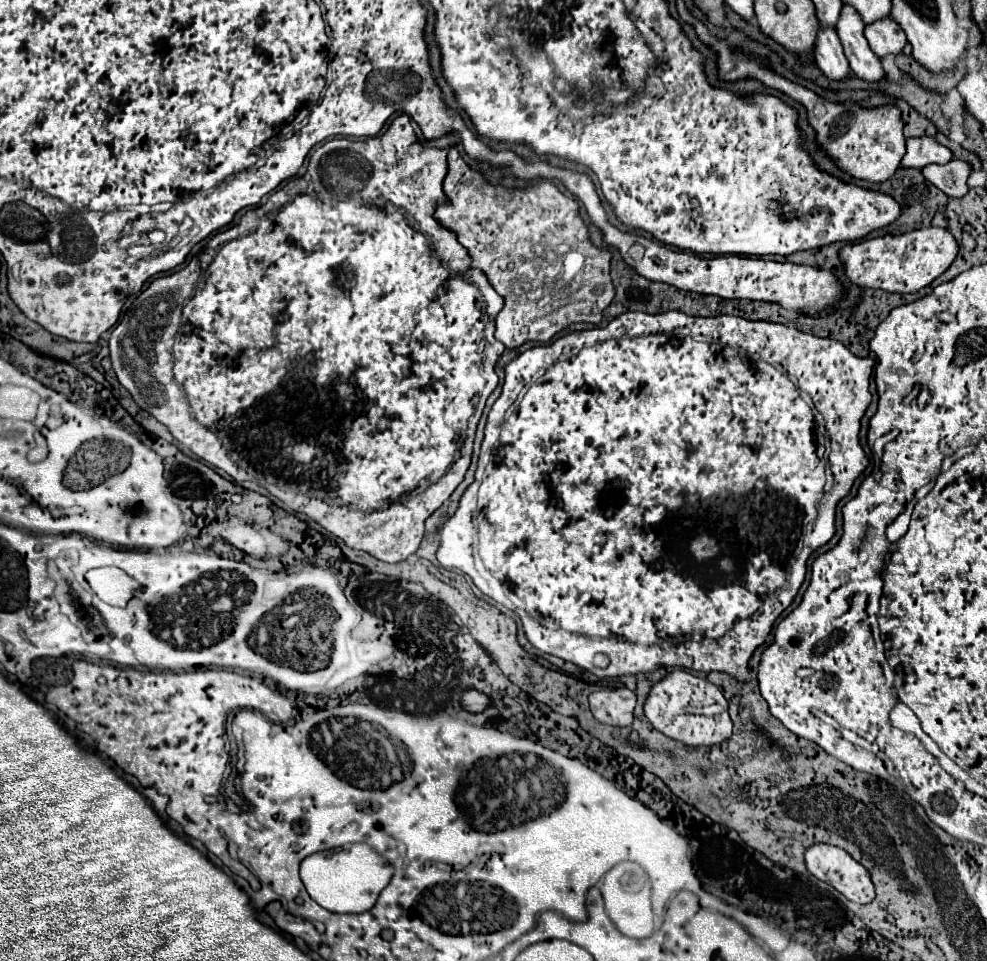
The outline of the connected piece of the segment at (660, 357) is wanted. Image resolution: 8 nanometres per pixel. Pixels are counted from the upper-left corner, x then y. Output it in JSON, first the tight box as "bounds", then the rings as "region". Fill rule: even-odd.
{"bounds":[438,311,874,681],"region":[[[628,311],[628,313],[622,313],[618,315],[616,319],[612,319],[604,329],[588,329],[588,331],[576,331],[576,333],[570,333],[568,337],[560,337],[552,343],[545,345],[536,345],[532,347],[530,351],[522,353],[517,358],[505,367],[505,381],[500,397],[495,401],[488,415],[486,421],[486,429],[484,429],[484,441],[482,441],[482,453],[480,453],[480,459],[478,459],[478,477],[476,481],[468,487],[468,491],[462,495],[462,503],[460,503],[460,509],[458,513],[448,519],[442,527],[440,527],[440,549],[438,549],[438,561],[442,565],[450,565],[450,567],[456,567],[456,563],[464,563],[464,559],[468,559],[468,555],[472,555],[472,559],[476,559],[476,567],[472,567],[472,571],[480,571],[480,575],[488,575],[488,579],[472,579],[476,583],[476,587],[484,593],[484,595],[490,595],[494,601],[502,603],[504,607],[512,609],[522,625],[524,625],[524,631],[526,631],[526,637],[528,641],[540,649],[542,653],[548,653],[548,655],[556,655],[564,661],[570,661],[586,671],[592,671],[594,675],[598,677],[616,677],[616,675],[634,675],[634,673],[644,673],[644,671],[652,671],[652,669],[658,669],[658,667],[684,667],[684,669],[692,669],[692,671],[704,671],[704,673],[710,673],[710,671],[724,671],[724,673],[730,673],[732,677],[736,677],[738,681],[744,681],[748,677],[748,661],[752,657],[752,653],[766,643],[770,631],[772,631],[772,625],[774,621],[780,617],[780,613],[794,601],[802,581],[804,581],[804,575],[806,575],[806,561],[810,557],[812,551],[816,551],[818,547],[826,545],[832,535],[834,535],[834,511],[836,511],[836,505],[842,497],[848,495],[852,483],[856,481],[856,477],[862,475],[862,471],[866,469],[868,465],[868,459],[860,447],[860,439],[858,439],[858,433],[860,433],[860,421],[856,421],[856,411],[854,413],[848,413],[848,399],[846,399],[846,393],[850,393],[850,401],[854,401],[854,405],[860,405],[856,407],[860,411],[860,417],[862,413],[866,411],[866,407],[870,405],[870,391],[868,391],[868,385],[870,385],[870,375],[872,375],[872,367],[874,367],[874,361],[872,359],[862,359],[862,357],[856,357],[852,355],[840,341],[834,341],[834,339],[822,339],[822,337],[816,337],[816,335],[810,335],[810,333],[804,333],[796,327],[786,327],[786,325],[780,325],[780,323],[768,323],[768,321],[746,321],[742,317],[734,317],[734,315],[720,315],[720,317],[710,317],[710,319],[702,319],[702,317],[690,317],[682,311],[666,311],[662,315],[648,315],[648,313],[642,313],[642,311]],[[802,389],[808,391],[808,395],[812,395],[812,403],[816,403],[816,411],[820,411],[820,415],[824,415],[824,427],[828,431],[828,439],[830,439],[830,467],[832,467],[832,475],[834,475],[834,485],[832,485],[832,491],[828,491],[828,495],[822,497],[822,489],[824,489],[824,457],[820,453],[820,443],[814,439],[814,419],[816,415],[812,413],[812,407],[806,403],[804,395],[802,395]],[[806,515],[816,515],[816,523],[812,525],[812,529],[808,529],[810,521]],[[700,535],[710,535],[710,557],[708,559],[702,559],[696,555],[694,551],[694,539],[700,537]],[[598,653],[604,653],[608,657],[608,667],[606,669],[598,669],[594,667],[594,655]]]}

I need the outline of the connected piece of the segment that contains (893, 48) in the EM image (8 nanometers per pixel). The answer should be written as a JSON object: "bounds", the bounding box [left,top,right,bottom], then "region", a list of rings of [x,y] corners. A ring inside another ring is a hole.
{"bounds":[864,17,908,57],"region":[[[886,17],[882,21],[876,21],[872,25],[866,25],[864,35],[866,35],[872,51],[878,57],[898,55],[898,53],[902,53],[904,45],[908,43],[904,31],[890,17]]]}

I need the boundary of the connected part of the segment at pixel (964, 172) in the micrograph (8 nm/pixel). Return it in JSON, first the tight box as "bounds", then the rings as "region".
{"bounds":[922,159,970,197],"region":[[[952,159],[946,165],[930,165],[924,167],[922,175],[948,197],[964,197],[968,193],[966,179],[970,175],[970,165],[964,161]]]}

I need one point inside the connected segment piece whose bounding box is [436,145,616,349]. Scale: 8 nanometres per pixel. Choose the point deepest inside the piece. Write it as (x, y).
(535, 249)

